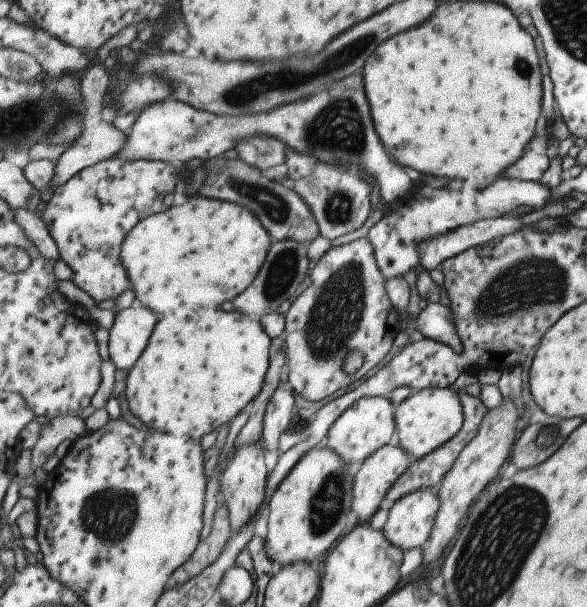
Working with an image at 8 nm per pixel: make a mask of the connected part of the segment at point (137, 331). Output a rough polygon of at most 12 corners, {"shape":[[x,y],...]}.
{"shape":[[139,302],[116,313],[108,350],[118,368],[136,365],[158,322]]}

